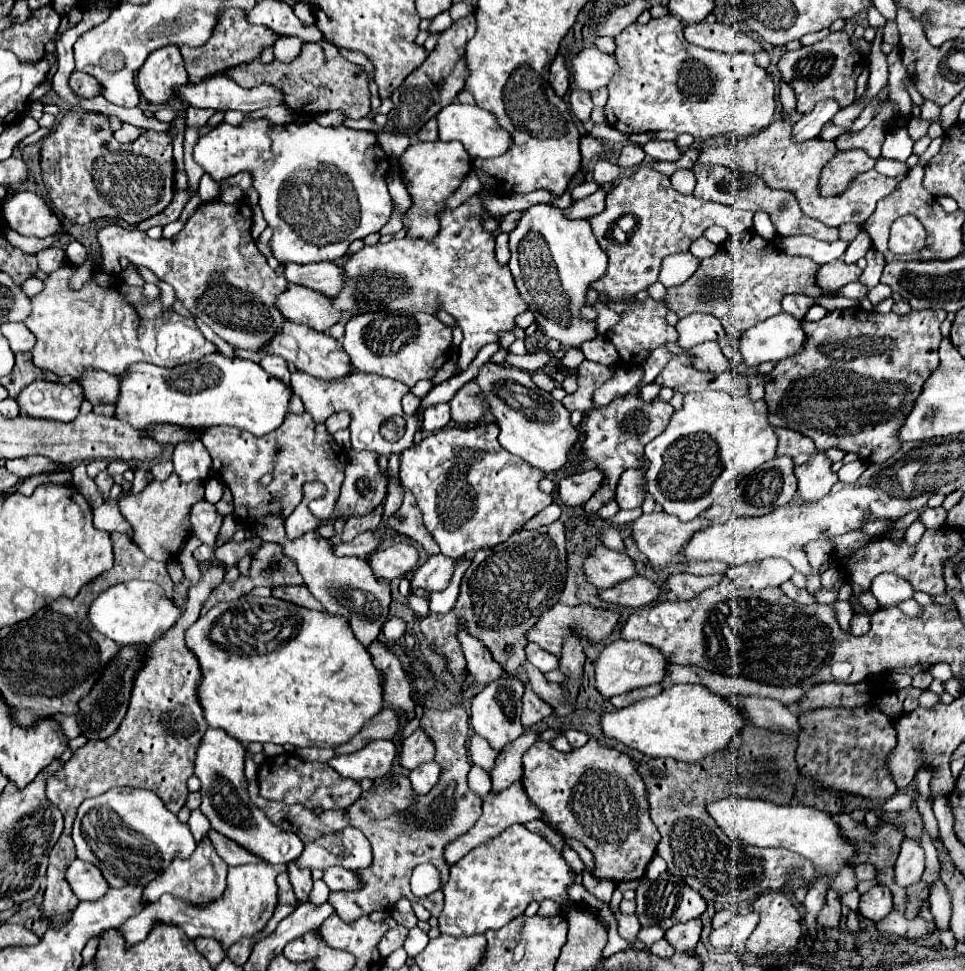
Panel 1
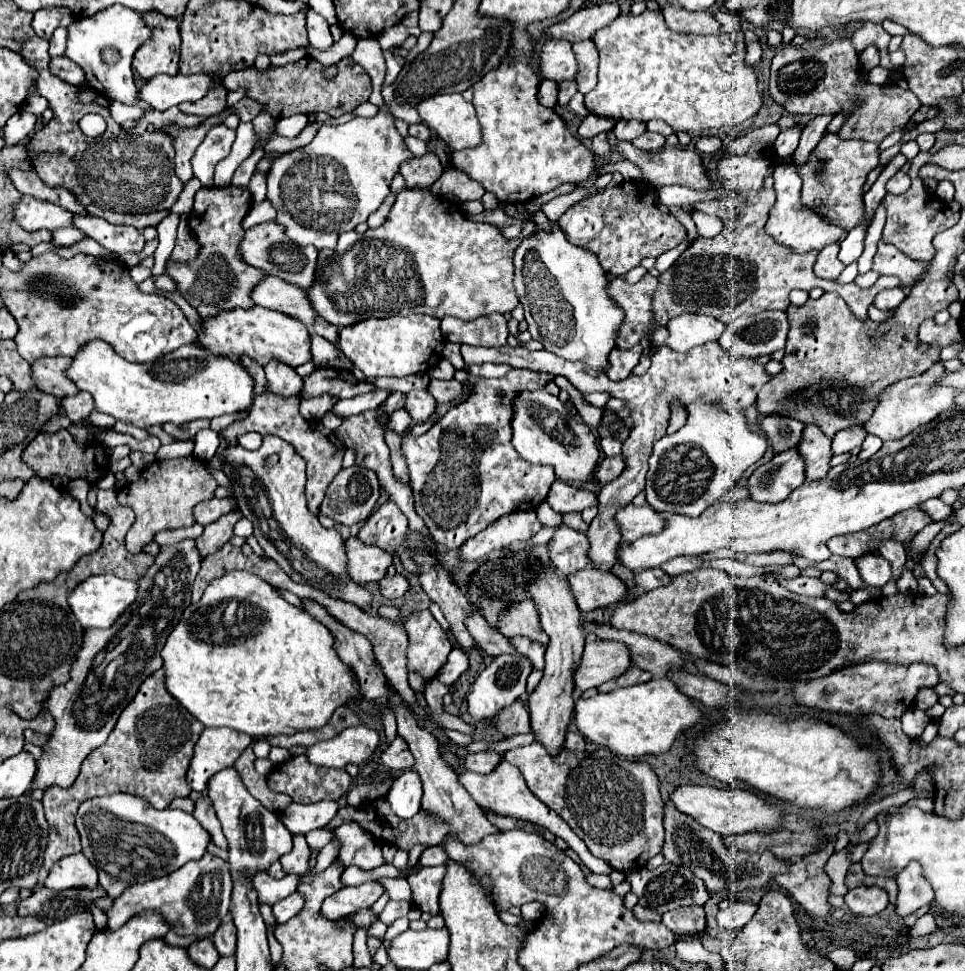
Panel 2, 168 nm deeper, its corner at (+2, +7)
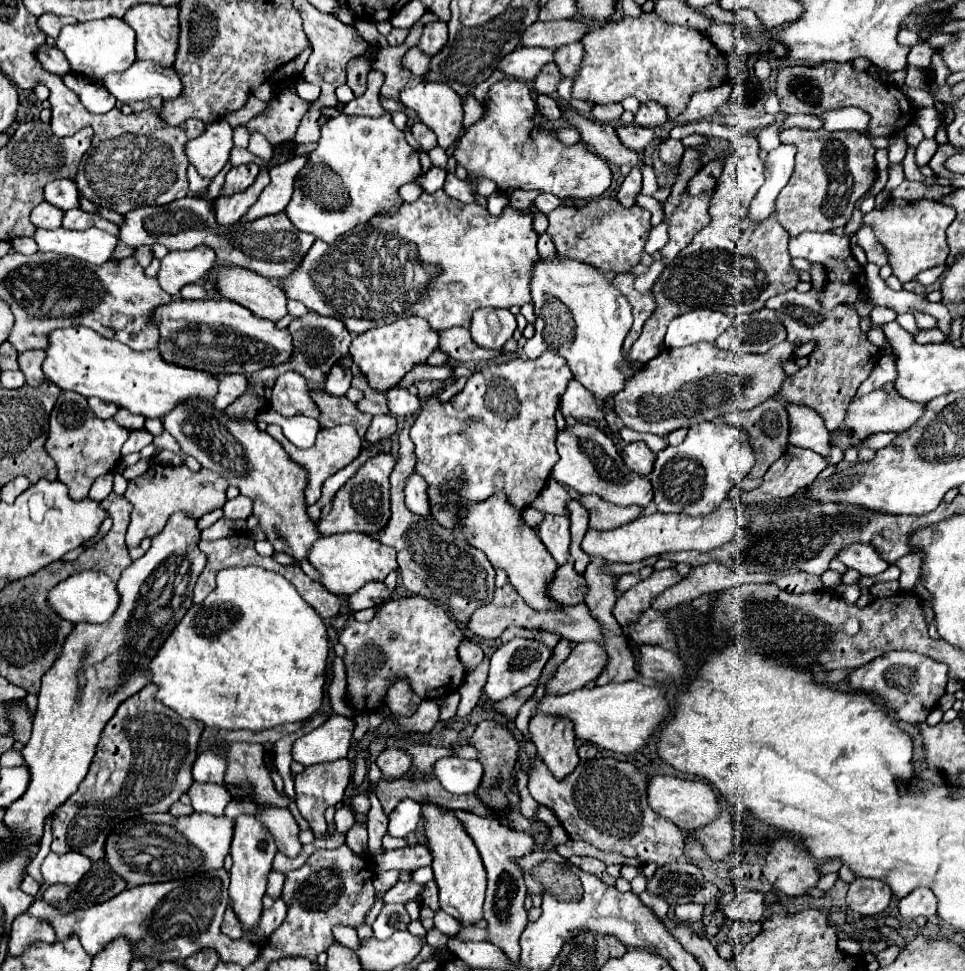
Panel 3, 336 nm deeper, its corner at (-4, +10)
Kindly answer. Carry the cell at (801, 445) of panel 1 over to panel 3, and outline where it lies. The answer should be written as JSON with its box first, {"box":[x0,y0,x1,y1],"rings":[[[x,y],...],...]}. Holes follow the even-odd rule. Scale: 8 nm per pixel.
{"box":[722,400,788,478],"rings":[[[766,400],[764,404],[758,404],[752,410],[744,410],[744,412],[734,412],[728,416],[722,416],[724,424],[730,424],[734,428],[738,428],[740,432],[746,432],[750,438],[750,446],[754,450],[754,466],[748,474],[748,478],[762,478],[766,474],[766,470],[772,466],[772,462],[784,454],[786,446],[788,446],[788,412],[784,408],[784,404],[772,400]]]}

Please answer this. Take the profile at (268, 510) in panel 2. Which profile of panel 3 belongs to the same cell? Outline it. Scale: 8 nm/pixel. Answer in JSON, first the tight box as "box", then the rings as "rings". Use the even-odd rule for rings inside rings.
{"box":[162,398,320,560],"rings":[[[200,398],[180,402],[162,418],[162,426],[176,438],[184,454],[196,458],[208,470],[220,472],[222,478],[240,488],[240,494],[254,500],[254,516],[258,516],[260,528],[278,552],[306,560],[308,544],[320,534],[306,512],[304,468],[294,464],[270,434],[258,430],[252,420],[230,418],[224,410],[216,410],[212,402]]]}

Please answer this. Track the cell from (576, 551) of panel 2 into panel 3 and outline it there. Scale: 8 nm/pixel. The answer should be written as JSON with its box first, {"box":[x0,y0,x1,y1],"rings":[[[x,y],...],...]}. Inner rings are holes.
{"box":[538,514,570,564],"rings":[[[546,514],[544,520],[538,524],[538,536],[558,564],[568,562],[570,522],[566,516]]]}

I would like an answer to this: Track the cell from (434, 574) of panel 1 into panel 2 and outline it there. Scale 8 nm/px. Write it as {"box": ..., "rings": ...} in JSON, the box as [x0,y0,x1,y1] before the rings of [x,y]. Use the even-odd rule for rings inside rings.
{"box":[380,573,410,599],"rings":[[[398,573],[394,577],[384,577],[380,581],[380,593],[388,599],[396,599],[396,597],[404,597],[404,593],[410,589],[410,581],[408,575]]]}

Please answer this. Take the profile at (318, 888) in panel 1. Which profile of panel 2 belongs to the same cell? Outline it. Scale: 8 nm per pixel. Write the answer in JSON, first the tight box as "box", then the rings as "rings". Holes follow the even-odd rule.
{"box":[272,893,306,923],"rings":[[[302,893],[288,895],[286,899],[282,899],[280,903],[276,903],[276,905],[272,907],[276,921],[278,921],[278,923],[286,923],[286,921],[290,921],[294,915],[300,913],[300,909],[304,907],[304,903],[306,903],[306,899],[304,899]]]}

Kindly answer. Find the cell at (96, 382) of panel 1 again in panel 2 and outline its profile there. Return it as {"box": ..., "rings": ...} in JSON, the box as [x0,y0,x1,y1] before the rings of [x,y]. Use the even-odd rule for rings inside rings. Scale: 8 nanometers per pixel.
{"box":[32,357,80,399],"rings":[[[46,357],[32,363],[36,387],[44,393],[50,393],[58,399],[66,395],[76,395],[80,389],[70,381],[66,369],[72,365],[70,357]]]}

